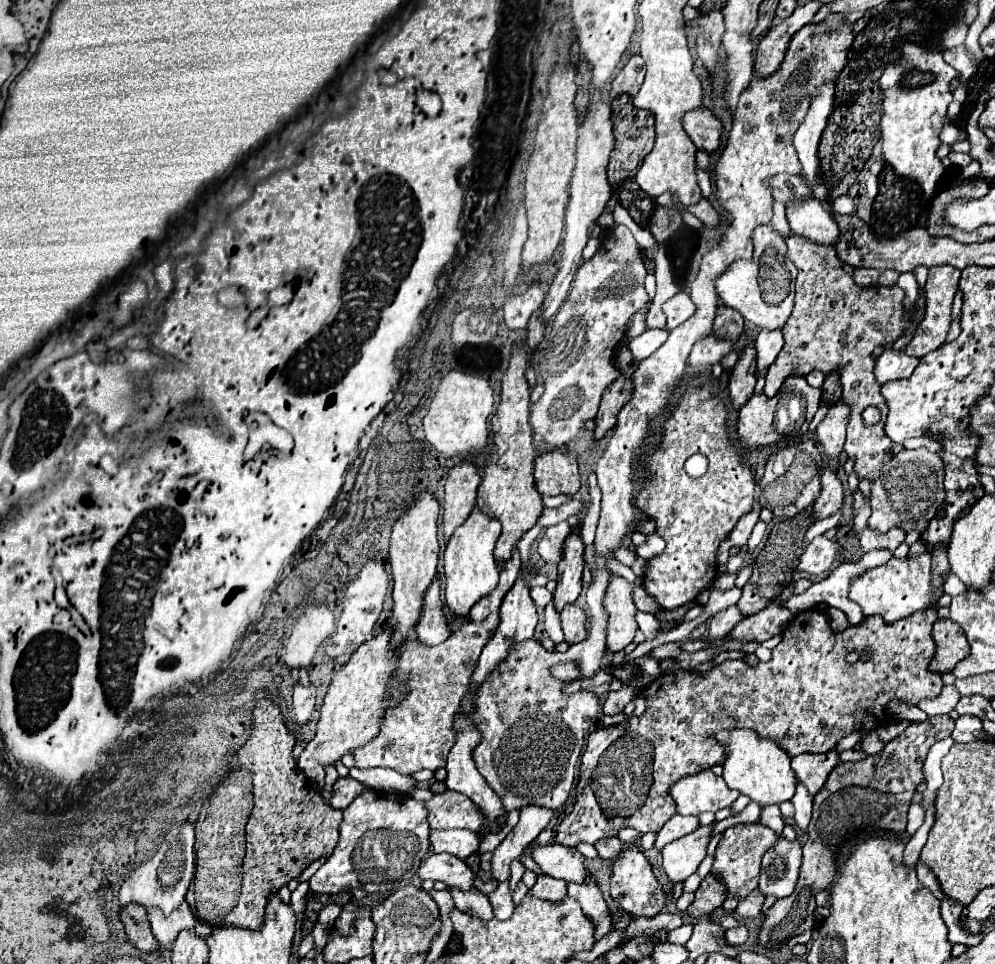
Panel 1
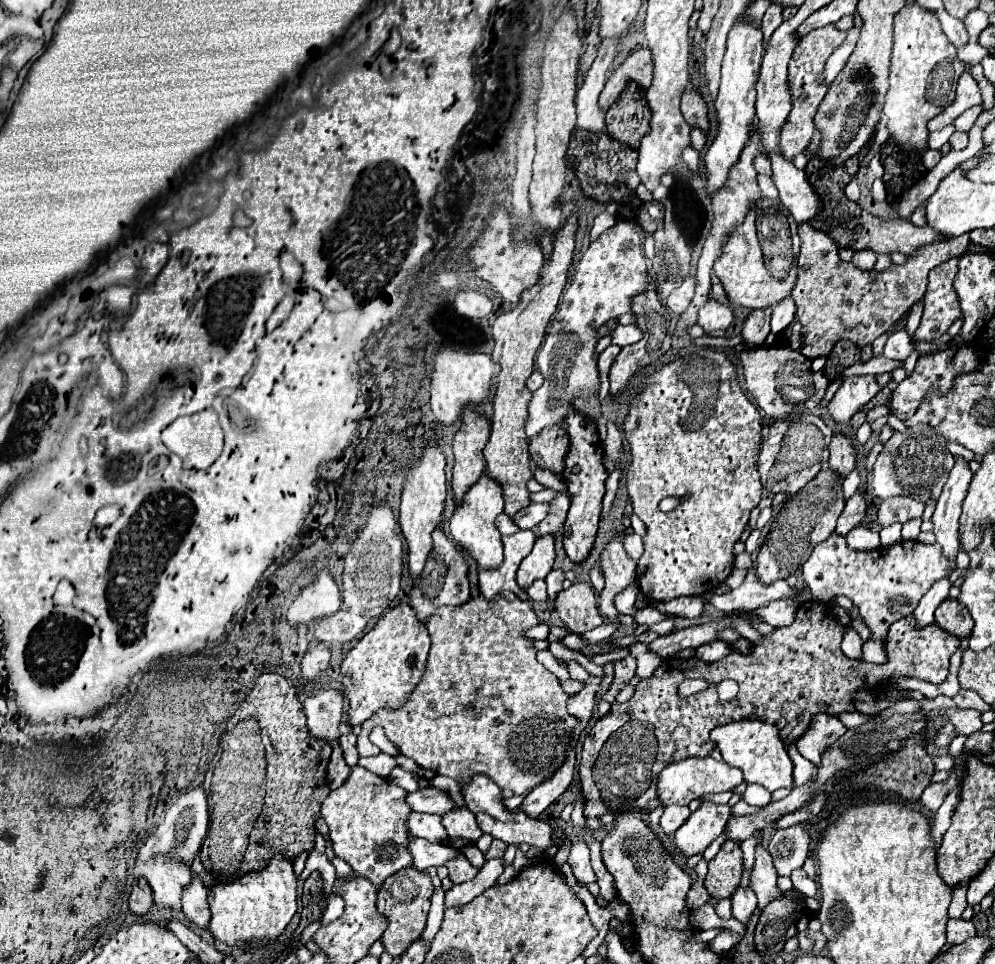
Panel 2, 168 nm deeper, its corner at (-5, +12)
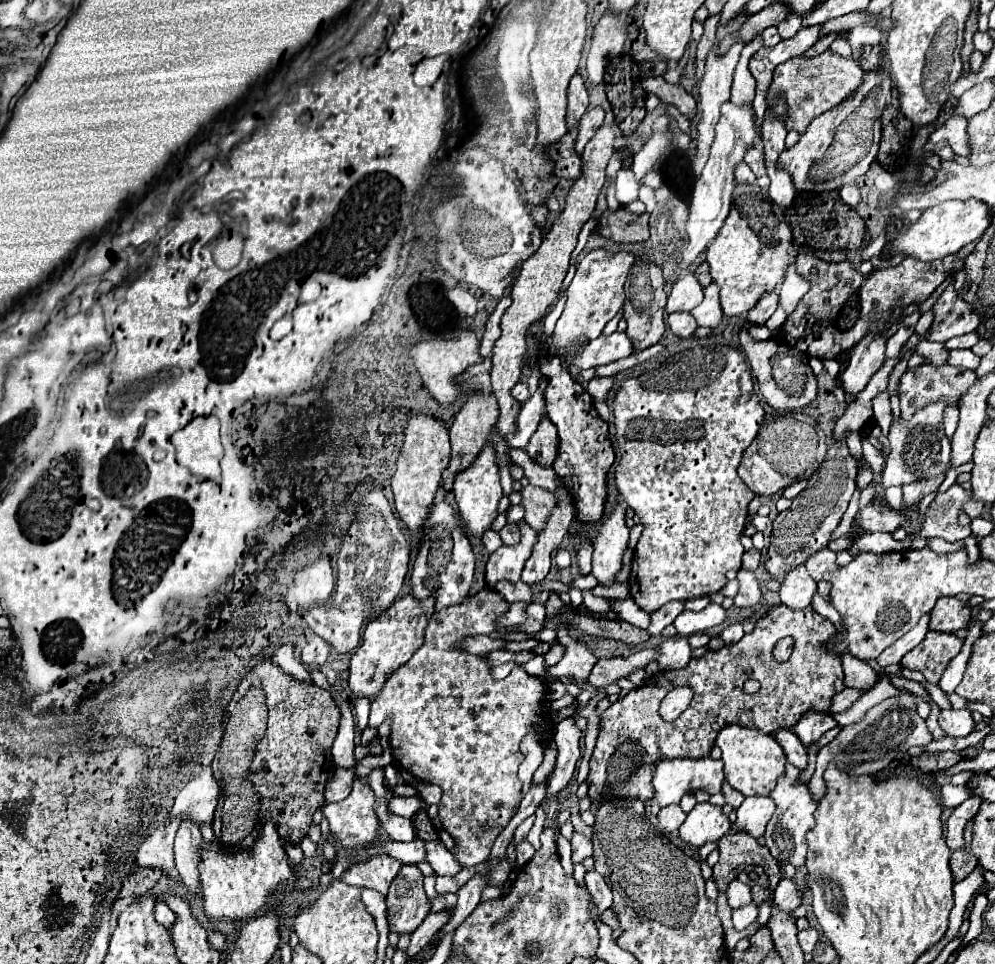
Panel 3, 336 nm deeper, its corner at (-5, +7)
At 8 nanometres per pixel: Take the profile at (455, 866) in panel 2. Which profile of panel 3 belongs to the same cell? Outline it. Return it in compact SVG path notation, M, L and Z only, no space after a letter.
M426 841L426 861L432 865L436 875L456 875L462 865L440 841Z

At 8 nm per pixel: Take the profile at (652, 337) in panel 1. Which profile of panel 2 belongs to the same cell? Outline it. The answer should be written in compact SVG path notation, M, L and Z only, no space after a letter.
M628 324L628 326L616 326L614 332L612 332L612 344L618 344L618 346L630 346L630 344L636 344L638 340L642 340L644 332L640 330L638 324Z

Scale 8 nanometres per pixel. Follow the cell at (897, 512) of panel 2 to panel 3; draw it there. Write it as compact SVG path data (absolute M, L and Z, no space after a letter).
M950 463L946 465L944 473L938 475L938 477L934 477L934 479L922 479L922 481L914 481L914 483L910 483L910 485L904 485L902 491L904 491L904 501L908 503L906 509L914 509L914 507L918 505L918 501L920 501L924 495L936 491L936 489L940 487L940 483L944 481L948 469L950 469Z

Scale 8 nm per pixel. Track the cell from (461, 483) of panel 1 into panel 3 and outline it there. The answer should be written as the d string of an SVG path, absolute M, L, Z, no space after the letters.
M472 393L450 425L450 465L456 475L464 471L488 443L492 429L498 421L498 405L494 395Z

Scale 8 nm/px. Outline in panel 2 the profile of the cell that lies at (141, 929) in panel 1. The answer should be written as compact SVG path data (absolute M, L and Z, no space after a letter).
M136 880L134 882L128 904L130 904L130 912L134 916L144 916L144 914L150 912L154 902L152 902L152 890L150 890L146 880Z

